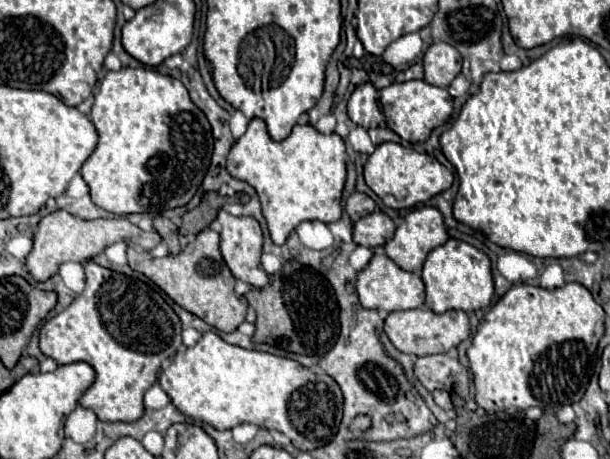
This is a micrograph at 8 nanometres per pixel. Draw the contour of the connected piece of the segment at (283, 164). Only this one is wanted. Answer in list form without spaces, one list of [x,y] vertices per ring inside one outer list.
[[[251,119],[245,135],[231,147],[229,157],[227,157],[227,171],[245,183],[249,183],[261,201],[263,217],[267,221],[269,235],[275,245],[283,245],[287,235],[301,223],[301,221],[323,221],[323,223],[333,223],[339,221],[341,217],[341,191],[345,183],[345,143],[337,133],[323,135],[311,125],[295,125],[293,133],[281,141],[275,143],[267,135],[267,127],[261,119]]]

